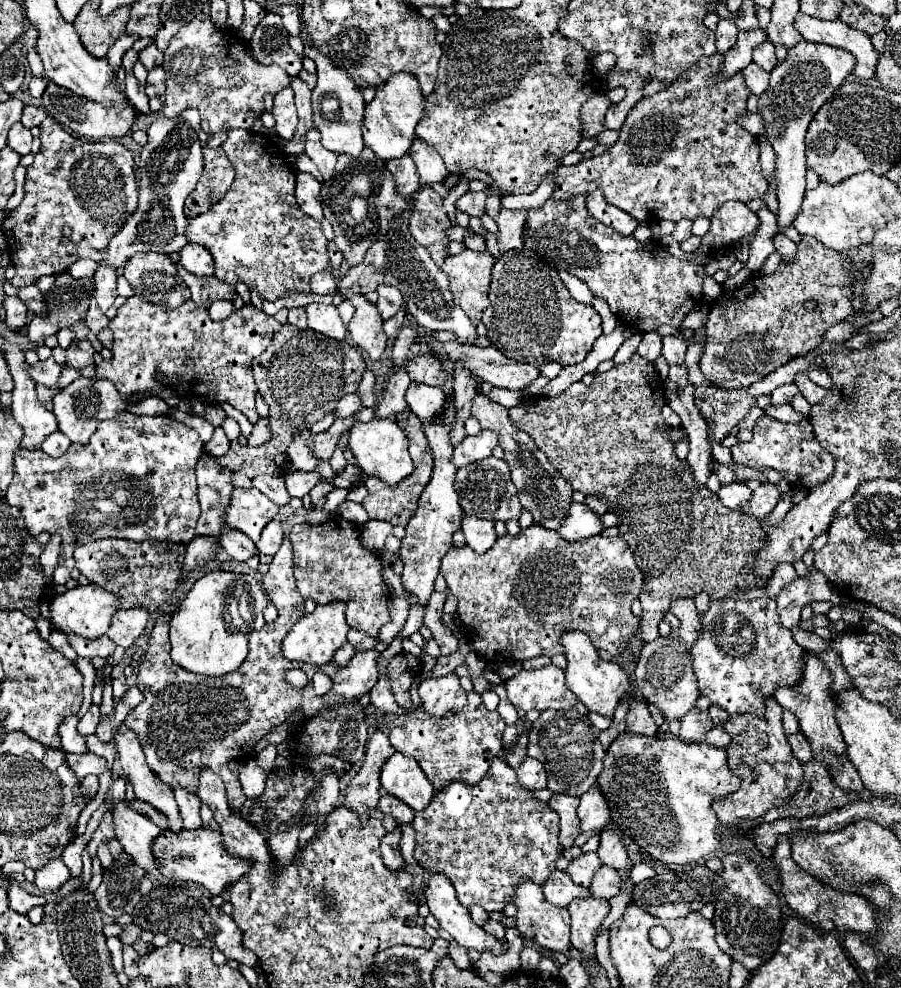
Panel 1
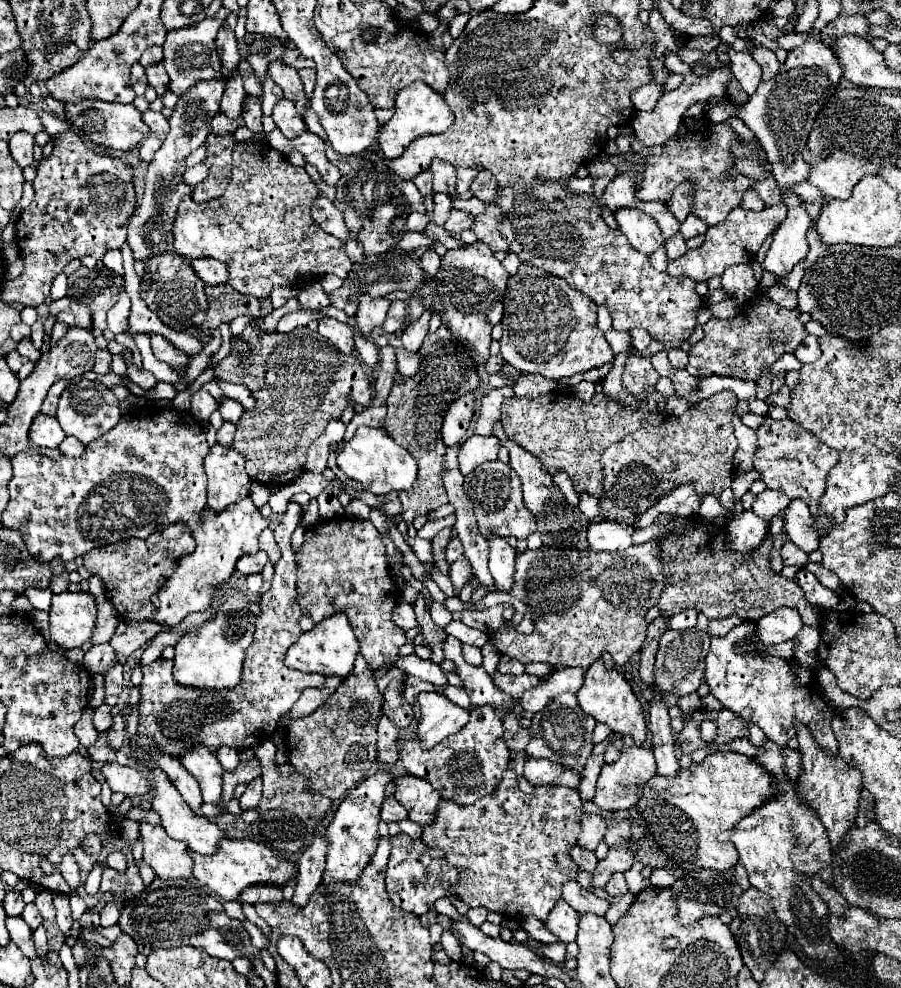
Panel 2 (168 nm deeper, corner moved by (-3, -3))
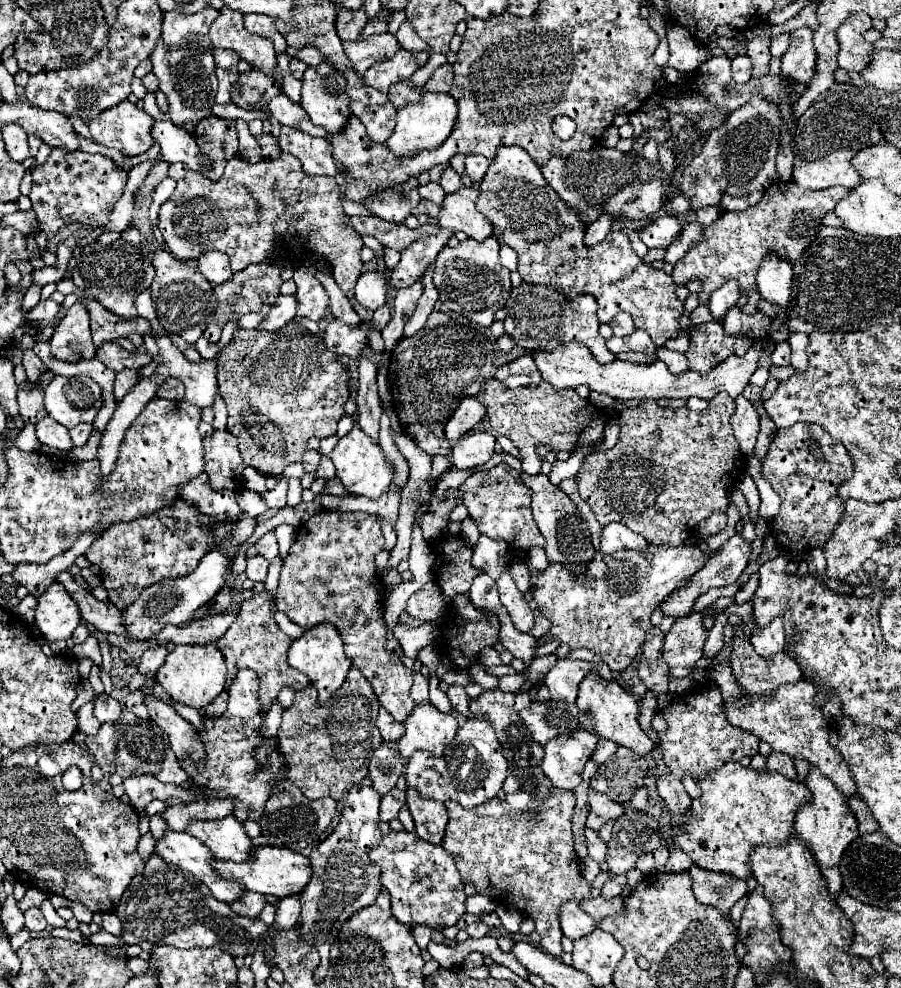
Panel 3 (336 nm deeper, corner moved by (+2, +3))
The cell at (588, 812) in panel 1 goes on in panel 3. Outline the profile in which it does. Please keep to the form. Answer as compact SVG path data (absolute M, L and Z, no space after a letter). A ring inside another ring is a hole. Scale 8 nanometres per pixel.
M619 747L607 763L599 765L599 773L591 779L591 787L617 803L629 801L635 791L643 787L647 767L649 763L645 757L633 755L627 747Z

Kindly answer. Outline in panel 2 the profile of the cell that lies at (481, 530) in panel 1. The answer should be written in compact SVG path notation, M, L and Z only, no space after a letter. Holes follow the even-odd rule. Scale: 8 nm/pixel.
M494 537L494 541L488 541L490 545L490 573L494 577L498 591L512 591L514 585L514 563L516 563L516 551L508 545L508 539Z

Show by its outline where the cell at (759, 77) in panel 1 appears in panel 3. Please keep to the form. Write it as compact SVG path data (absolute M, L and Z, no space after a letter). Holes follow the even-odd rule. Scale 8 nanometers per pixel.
M747 55L731 59L733 65L733 79L737 83L747 83L751 79L751 59Z

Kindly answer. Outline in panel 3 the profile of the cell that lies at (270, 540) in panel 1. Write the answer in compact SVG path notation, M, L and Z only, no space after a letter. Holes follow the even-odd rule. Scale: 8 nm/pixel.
M265 533L259 541L257 541L257 551L259 555L263 555L267 561L275 559L279 553L277 553L277 541L275 541L275 535L273 533Z

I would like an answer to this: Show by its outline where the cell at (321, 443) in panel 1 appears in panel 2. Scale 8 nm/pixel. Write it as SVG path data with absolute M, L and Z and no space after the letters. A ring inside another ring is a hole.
M370 405L368 409L364 409L362 413L356 413L354 419L348 423L346 427L346 435L344 435L344 441L350 441L354 431L360 427L360 425L368 425L368 427L376 427L376 429L386 429L384 425L384 417L386 417L386 407L384 405Z

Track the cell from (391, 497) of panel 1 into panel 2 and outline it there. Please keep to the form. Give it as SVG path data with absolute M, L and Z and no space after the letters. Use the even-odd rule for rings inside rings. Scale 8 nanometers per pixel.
M446 325L438 331L428 333L422 347L418 349L420 367L414 377L404 377L400 371L394 373L394 385L388 395L386 427L392 439L402 445L418 463L418 479L398 497L402 501L402 521L412 523L414 517L430 513L448 503L448 495L442 483L444 477L444 455L446 445L442 441L442 421L446 409L462 395L474 393L480 385L478 365L468 349L450 333Z

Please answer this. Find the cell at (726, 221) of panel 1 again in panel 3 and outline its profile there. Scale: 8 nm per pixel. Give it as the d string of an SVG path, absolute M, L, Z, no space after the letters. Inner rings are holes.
M777 181L769 187L769 195L763 197L757 205L747 211L725 211L721 219L703 229L703 239L697 241L683 259L673 265L673 281L675 285L687 285L687 281L701 279L703 291L699 293L699 301L707 303L709 295L723 285L725 279L735 277L743 293L747 293L755 285L755 275L765 251L777 251L791 261L795 261L803 249L815 239L821 217L827 211L833 211L837 201L841 201L849 193L847 187L829 187L825 191L803 189L797 183Z

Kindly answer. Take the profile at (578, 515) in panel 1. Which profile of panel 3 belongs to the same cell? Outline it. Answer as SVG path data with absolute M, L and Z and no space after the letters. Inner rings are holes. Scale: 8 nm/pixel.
M609 523L609 527L601 527L601 551L613 553L619 549L645 549L647 539L633 533L623 523Z

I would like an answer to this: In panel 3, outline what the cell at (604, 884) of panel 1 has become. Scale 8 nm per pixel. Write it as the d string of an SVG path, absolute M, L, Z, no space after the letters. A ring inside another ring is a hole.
M617 875L617 877L611 877L611 879L603 885L601 895L603 895L605 899L617 897L617 895L623 891L623 887L625 887L625 885L627 885L627 875Z

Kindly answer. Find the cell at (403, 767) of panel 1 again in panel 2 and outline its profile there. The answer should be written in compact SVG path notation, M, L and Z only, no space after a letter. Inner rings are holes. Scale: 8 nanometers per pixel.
M404 775L394 783L396 783L394 797L408 809L410 819L422 827L432 825L442 799L440 793L428 781L410 775Z

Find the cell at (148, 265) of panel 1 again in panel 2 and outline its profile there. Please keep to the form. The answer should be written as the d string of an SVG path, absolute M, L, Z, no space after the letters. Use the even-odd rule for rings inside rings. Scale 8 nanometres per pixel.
M162 253L154 255L146 261L146 267L150 267L154 283L148 291L142 291L140 297L146 301L150 311L154 311L162 323L174 331L184 331L192 327L200 327L206 321L206 309L208 309L208 297L204 293L206 283L196 275L196 271L178 257L178 253Z

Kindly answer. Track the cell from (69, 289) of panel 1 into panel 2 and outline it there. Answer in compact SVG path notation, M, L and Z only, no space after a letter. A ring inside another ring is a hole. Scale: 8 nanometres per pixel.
M82 265L74 275L68 277L68 297L92 309L96 337L106 331L106 313L110 307L116 305L122 287L124 277L118 277L104 267L88 269Z

